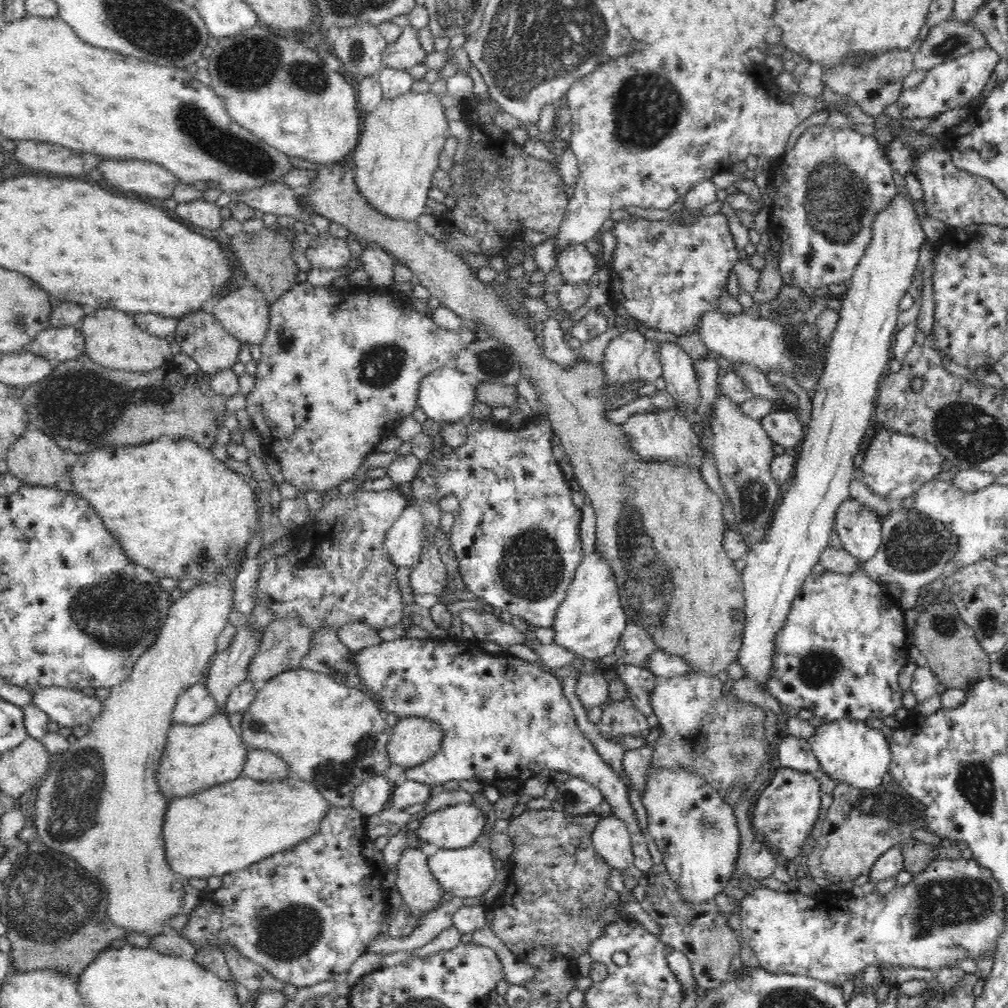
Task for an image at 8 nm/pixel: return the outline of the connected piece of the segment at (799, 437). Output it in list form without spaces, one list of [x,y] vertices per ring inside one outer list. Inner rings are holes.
[[[794,410],[775,411],[761,420],[772,441],[785,448],[797,448],[806,436],[805,424]]]

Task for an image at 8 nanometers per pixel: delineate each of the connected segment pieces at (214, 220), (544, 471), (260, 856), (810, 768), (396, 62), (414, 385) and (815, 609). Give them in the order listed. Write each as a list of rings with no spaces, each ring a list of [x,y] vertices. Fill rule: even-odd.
[[[202,198],[190,202],[178,203],[174,209],[180,218],[192,222],[195,226],[202,226],[210,230],[221,231],[220,226],[224,219],[220,214],[220,206],[206,202]]]
[[[534,414],[516,431],[506,425],[476,420],[468,426],[468,440],[442,458],[423,464],[410,482],[412,498],[417,504],[426,499],[454,494],[459,500],[460,514],[448,536],[458,560],[460,573],[468,590],[482,603],[508,610],[523,618],[532,628],[554,629],[556,610],[564,602],[568,588],[584,556],[580,522],[582,509],[574,504],[573,488],[560,464],[552,455],[554,435],[548,414]]]
[[[294,775],[276,781],[256,781],[239,777],[235,780],[214,786],[194,796],[194,800],[172,800],[166,810],[163,827],[167,863],[182,878],[204,879],[209,876],[221,876],[248,868],[256,862],[264,862],[271,856],[286,852],[302,842],[310,841],[321,832],[322,824],[333,805],[306,780]]]
[[[788,735],[776,747],[775,754],[780,759],[781,767],[814,773],[821,768],[809,740]]]
[[[408,25],[402,29],[402,34],[389,43],[383,52],[383,64],[400,70],[410,70],[421,64],[426,58],[426,49],[418,38],[419,28]]]
[[[298,283],[296,287],[293,287],[289,292],[286,292],[279,300],[272,302],[271,304],[271,314],[272,314],[272,327],[270,328],[270,332],[267,334],[266,343],[260,348],[262,350],[260,362],[257,363],[256,374],[254,378],[256,379],[256,388],[252,390],[252,394],[248,394],[246,396],[246,410],[252,420],[252,425],[256,432],[258,432],[262,445],[268,446],[272,452],[278,458],[278,463],[280,464],[280,469],[283,475],[285,476],[286,482],[290,482],[292,486],[296,486],[300,491],[300,495],[304,492],[314,493],[317,496],[326,496],[327,494],[334,494],[338,490],[338,486],[340,484],[344,484],[344,482],[348,482],[350,478],[354,478],[354,472],[356,470],[360,470],[362,468],[362,464],[364,464],[364,460],[366,460],[366,456],[370,456],[372,452],[376,450],[376,446],[382,442],[382,439],[392,435],[392,430],[396,427],[398,422],[403,422],[404,418],[412,415],[412,412],[416,410],[419,406],[419,394],[420,394],[420,384],[424,380],[424,377],[427,374],[430,374],[433,370],[439,369],[444,366],[454,365],[456,360],[458,359],[459,353],[461,351],[467,350],[470,344],[473,344],[476,341],[474,331],[471,331],[468,328],[459,328],[457,330],[446,331],[444,328],[440,328],[440,326],[436,326],[434,322],[432,322],[431,318],[428,317],[424,313],[415,312],[408,306],[408,302],[406,302],[406,298],[404,300],[398,300],[398,298],[390,298],[390,294],[384,294],[384,302],[382,302],[381,296],[381,288],[362,288],[362,290],[353,290],[352,288],[340,289],[336,290],[336,292],[332,292],[328,287],[324,286],[312,286],[312,284]]]
[[[864,571],[856,574],[844,574],[836,572],[810,573],[802,583],[796,598],[790,607],[784,626],[776,633],[774,639],[774,650],[772,655],[772,666],[766,677],[765,686],[770,694],[781,704],[792,706],[796,710],[812,710],[813,716],[821,718],[823,723],[835,722],[842,718],[849,718],[852,721],[864,721],[866,718],[886,718],[893,716],[896,710],[902,706],[902,686],[900,686],[900,670],[904,664],[911,661],[910,644],[906,634],[906,616],[900,608],[899,600],[890,595],[887,586],[872,580]]]

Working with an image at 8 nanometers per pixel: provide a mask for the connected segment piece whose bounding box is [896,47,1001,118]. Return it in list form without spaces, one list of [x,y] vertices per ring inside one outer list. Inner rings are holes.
[[[989,47],[970,52],[970,54],[926,70],[924,80],[918,86],[903,90],[900,94],[896,103],[902,112],[902,116],[904,118],[936,118],[943,112],[948,112],[948,110],[952,110],[957,106],[968,109],[972,100],[988,84],[988,79],[994,73],[994,68],[1000,60],[1000,54]]]

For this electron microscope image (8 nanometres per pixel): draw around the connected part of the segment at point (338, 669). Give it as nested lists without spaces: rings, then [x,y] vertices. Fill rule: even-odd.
[[[324,625],[315,630],[312,648],[303,660],[304,669],[327,674],[339,683],[357,688],[370,697],[374,696],[374,691],[362,683],[356,666],[358,663],[354,659],[354,652],[342,644],[336,627]]]

